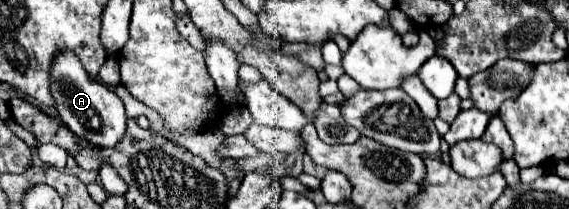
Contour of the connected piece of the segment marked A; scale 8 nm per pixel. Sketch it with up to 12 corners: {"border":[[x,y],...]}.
{"border":[[73,51],[49,71],[61,121],[97,147],[127,127],[123,101]]}

